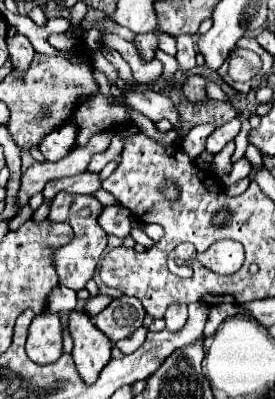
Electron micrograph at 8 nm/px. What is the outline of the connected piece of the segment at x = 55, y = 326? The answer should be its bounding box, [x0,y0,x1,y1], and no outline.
[26,313,62,365]

